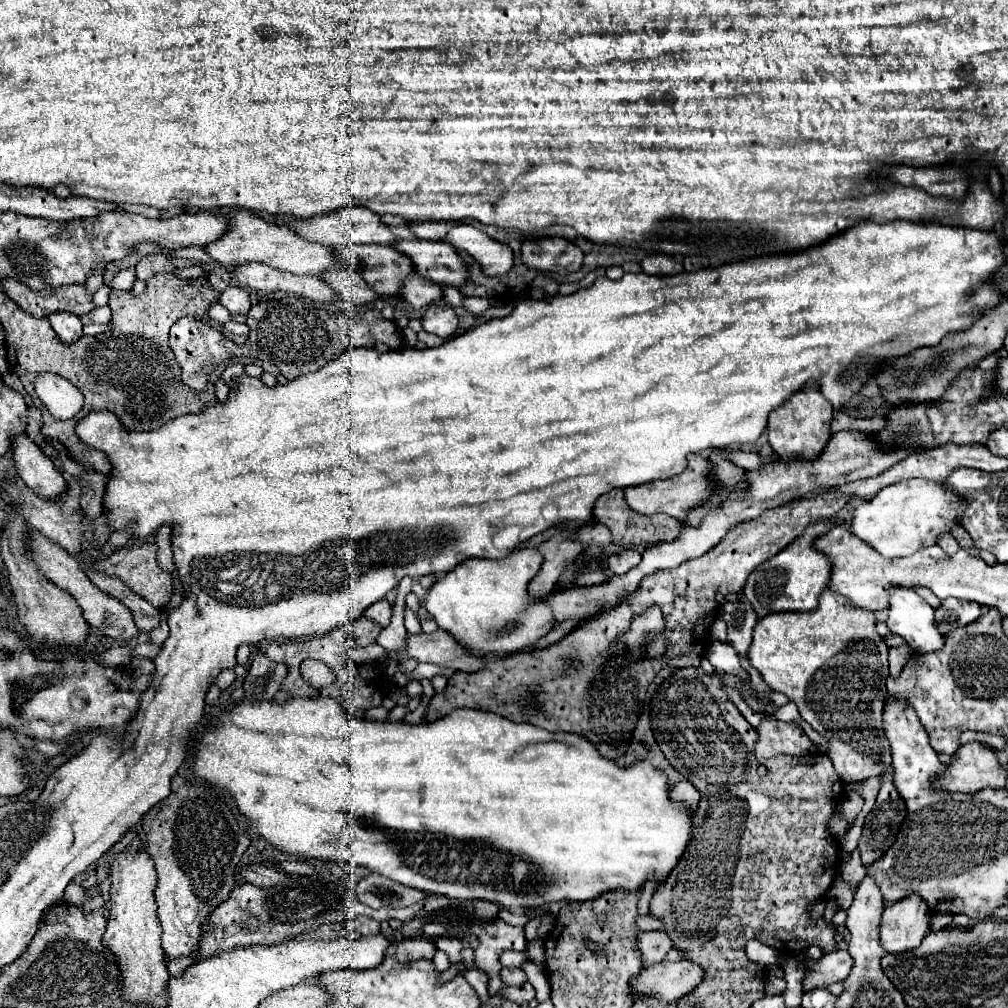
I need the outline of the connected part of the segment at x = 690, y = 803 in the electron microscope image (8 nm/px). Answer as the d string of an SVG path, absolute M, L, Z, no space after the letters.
M682 780L682 782L674 784L672 790L670 790L670 800L676 802L676 804L682 804L686 808L696 808L700 798L702 798L700 792L688 780Z

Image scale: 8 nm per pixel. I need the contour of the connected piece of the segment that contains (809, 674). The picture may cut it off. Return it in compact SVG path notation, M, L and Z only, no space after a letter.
M828 588L818 600L818 606L810 612L770 614L762 618L754 628L754 640L748 650L750 664L762 674L772 690L784 692L798 706L800 716L828 742L828 758L842 778L858 782L880 776L892 766L890 744L882 730L882 712L888 696L888 646L876 632L874 612L850 604Z

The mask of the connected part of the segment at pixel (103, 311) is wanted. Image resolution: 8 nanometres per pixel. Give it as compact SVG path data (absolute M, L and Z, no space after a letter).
M108 306L96 308L90 314L80 316L80 320L82 320L82 324L102 324L102 322L108 322L110 320L110 308Z

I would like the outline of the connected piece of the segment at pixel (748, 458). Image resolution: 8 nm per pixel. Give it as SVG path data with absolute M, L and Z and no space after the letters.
M730 452L728 458L736 464L736 466L742 466L744 470L760 470L764 466L762 458L754 452Z

